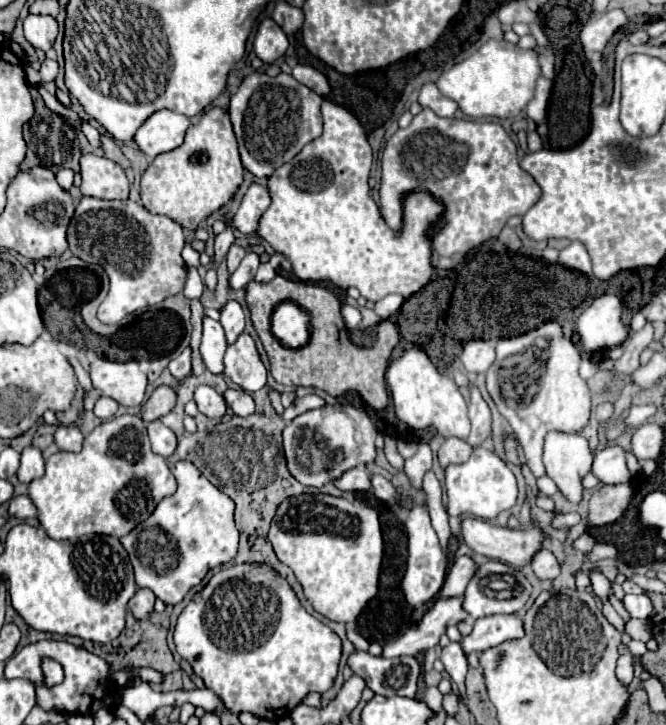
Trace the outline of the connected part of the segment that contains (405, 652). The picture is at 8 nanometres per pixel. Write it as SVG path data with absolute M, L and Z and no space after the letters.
M438 598L432 608L422 616L418 624L412 624L400 638L379 642L382 645L382 658L398 658L398 656L416 656L438 644L440 634L446 632L448 626L466 620L468 614L462 610L462 598Z

